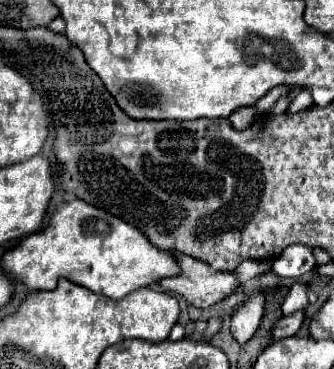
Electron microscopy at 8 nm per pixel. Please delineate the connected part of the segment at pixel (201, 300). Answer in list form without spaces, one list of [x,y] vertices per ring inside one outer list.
[[[169,250],[169,254],[179,264],[179,274],[159,280],[157,286],[165,292],[181,294],[195,308],[209,308],[237,288],[231,272],[215,272],[205,262],[179,254],[177,250]]]

